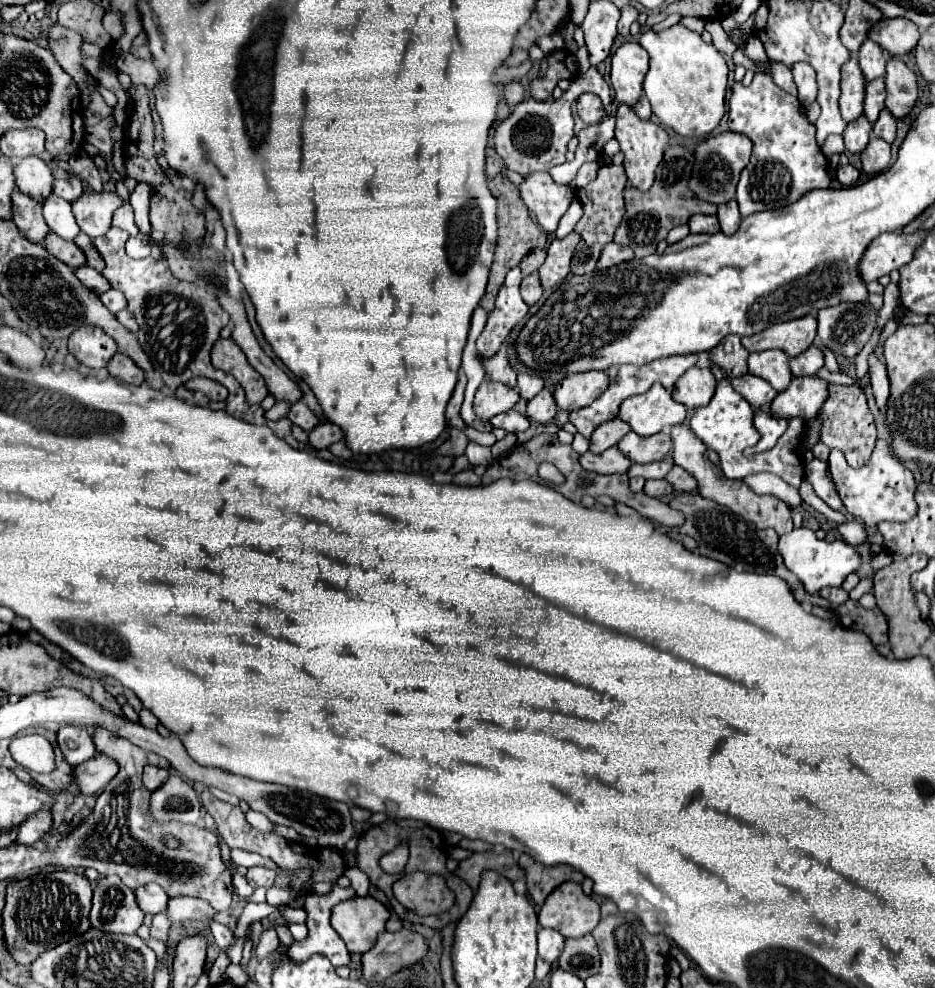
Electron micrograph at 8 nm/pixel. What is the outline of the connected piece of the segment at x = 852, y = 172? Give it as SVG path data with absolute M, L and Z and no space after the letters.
M845 165L845 167L837 167L837 181L845 187L855 185L859 181L859 169L855 169L853 165Z

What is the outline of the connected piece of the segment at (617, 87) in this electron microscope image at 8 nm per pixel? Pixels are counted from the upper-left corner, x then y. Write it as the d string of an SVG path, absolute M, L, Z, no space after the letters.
M623 43L611 57L611 87L615 101L633 107L643 93L643 79L647 75L649 55L639 43Z

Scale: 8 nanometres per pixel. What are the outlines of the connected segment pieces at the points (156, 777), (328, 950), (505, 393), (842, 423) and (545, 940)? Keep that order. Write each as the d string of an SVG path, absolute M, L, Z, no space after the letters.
M147 765L145 771L143 771L143 785L145 785L147 791L157 791L165 783L167 777L169 777L169 771L167 769Z
M335 883L329 893L325 893L325 895L309 895L309 897L305 899L305 907L303 907L303 909L305 909L307 915L309 915L309 917L307 917L309 935L307 935L303 941L295 941L295 943L289 947L289 953L287 953L287 955L289 955L295 963L303 963L303 961L307 961L311 955L321 953L321 955L325 955L325 957L331 961L333 967L349 965L349 951L347 951L347 947L345 947L343 939L339 939L339 935L335 933L335 929L329 925L329 915L331 915L331 909L333 909L337 903L341 903L341 901L345 901L345 899L351 899L351 897L355 897L353 887L339 887L339 885Z
M483 381L475 393L473 409L481 421L489 421L491 417L495 417L503 411L513 409L513 405L519 399L521 397L519 397L517 389L497 383L497 381Z
M829 383L829 399L825 401L819 417L821 417L819 439L829 449L843 451L849 465L856 468L867 465L867 461L875 449L877 433L875 433L873 413L869 411L869 405L867 405L867 395L859 387L859 383L853 383L853 385Z
M539 929L539 955L549 961L555 963L563 951L565 945L565 937L555 931L555 929Z

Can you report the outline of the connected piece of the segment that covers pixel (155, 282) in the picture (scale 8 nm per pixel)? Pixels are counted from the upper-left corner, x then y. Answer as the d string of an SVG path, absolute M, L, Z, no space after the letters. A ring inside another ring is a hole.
M111 227L107 235L93 239L93 243L107 263L101 275L109 279L113 289L123 291L123 295L127 297L127 309L135 315L139 323L139 343L147 353L149 361L153 363L153 369L159 371L163 383L169 389L177 389L179 385L185 385L191 377L197 375L215 379L229 389L227 413L253 425L271 425L265 419L265 411L261 405L249 405L245 401L245 391L237 383L237 379L231 373L215 369L209 361L209 351L219 339L219 331L229 323L229 315L221 309L215 295L207 291L205 283L175 279L163 259L131 259L125 253L127 237L129 235L125 231ZM163 309L169 309L169 315L165 315Z

